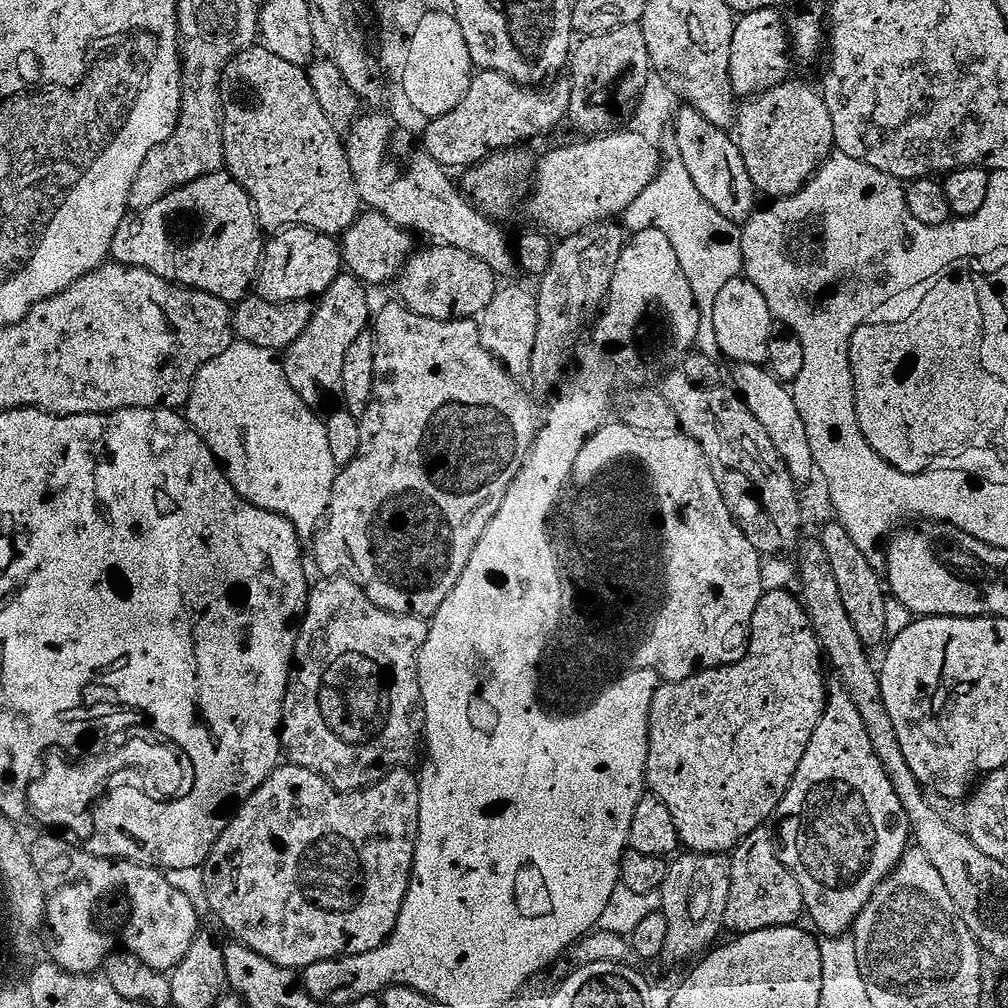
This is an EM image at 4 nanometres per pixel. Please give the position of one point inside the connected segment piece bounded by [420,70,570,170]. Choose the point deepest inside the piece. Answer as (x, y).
(495, 112)

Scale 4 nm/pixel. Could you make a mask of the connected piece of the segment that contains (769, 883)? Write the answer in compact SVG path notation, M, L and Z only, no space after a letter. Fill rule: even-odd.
M761 826L754 829L746 838L742 838L731 853L730 859L730 890L726 894L726 910L724 911L725 929L733 928L733 933L753 932L763 928L773 928L779 924L796 924L799 916L804 912L802 890L798 890L798 882L794 874L781 862L778 855L774 836L767 832L767 827Z

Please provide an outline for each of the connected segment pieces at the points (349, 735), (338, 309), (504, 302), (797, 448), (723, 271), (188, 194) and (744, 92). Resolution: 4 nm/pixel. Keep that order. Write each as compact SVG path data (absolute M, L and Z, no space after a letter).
M324 576L320 581L313 583L308 590L308 606L304 610L304 615L300 617L300 623L296 629L296 645L294 646L294 654L292 655L292 671L288 673L288 685L286 686L286 694L284 695L284 709L280 712L280 747L283 755L286 757L287 763L297 764L298 766L306 766L310 770L314 770L318 774L322 774L326 778L326 782L331 784L338 792L353 792L355 788L364 788L368 784L372 784L376 780L380 780L385 776L391 768L398 768L409 763L408 759L412 756L412 751L417 751L418 741L421 739L424 731L424 704L420 700L420 683L416 677L416 659L418 658L418 650L422 646L422 642L428 633L429 621L422 616L403 616L397 612L391 612L385 608L379 608L374 602L370 602L370 598L366 598L363 588L358 587L353 580L347 580L345 576Z
M347 270L341 271L315 301L310 322L306 322L305 329L283 349L282 363L286 382L294 386L294 394L298 394L302 402L319 406L331 396L339 397L342 390L342 361L346 349L370 324L367 291L369 289L358 277Z
M516 284L497 287L494 298L486 302L475 322L478 338L491 356L495 356L513 374L529 371L536 337L536 298L531 291L527 292Z
M735 362L731 365L730 381L733 391L743 399L747 409L761 423L770 437L779 457L787 468L793 483L803 486L815 475L815 464L807 441L805 426L794 405L791 391L762 364Z
M668 142L662 148L662 163L659 170L644 192L626 206L622 213L622 223L629 233L638 230L662 230L666 234L674 255L682 266L682 274L686 274L686 291L694 294L694 302L700 311L695 351L706 354L706 358L719 361L721 352L718 339L715 338L714 322L711 314L714 302L721 293L722 286L730 279L741 275L744 263L740 249L740 228L737 221L722 218L702 194L698 194L698 186L682 166L682 158L678 154L675 143Z
M221 170L207 172L190 182L179 184L158 198L158 202L125 214L122 222L118 222L118 230L114 230L110 256L117 264L145 268L185 288L197 288L206 294L235 302L249 295L253 287L256 271L260 268L260 256L264 252L264 241L246 190L242 190L240 183L229 172Z
M774 8L750 10L735 17L734 34L730 34L730 86L737 97L755 96L770 86L789 79L788 67L794 64L790 41L781 13Z

